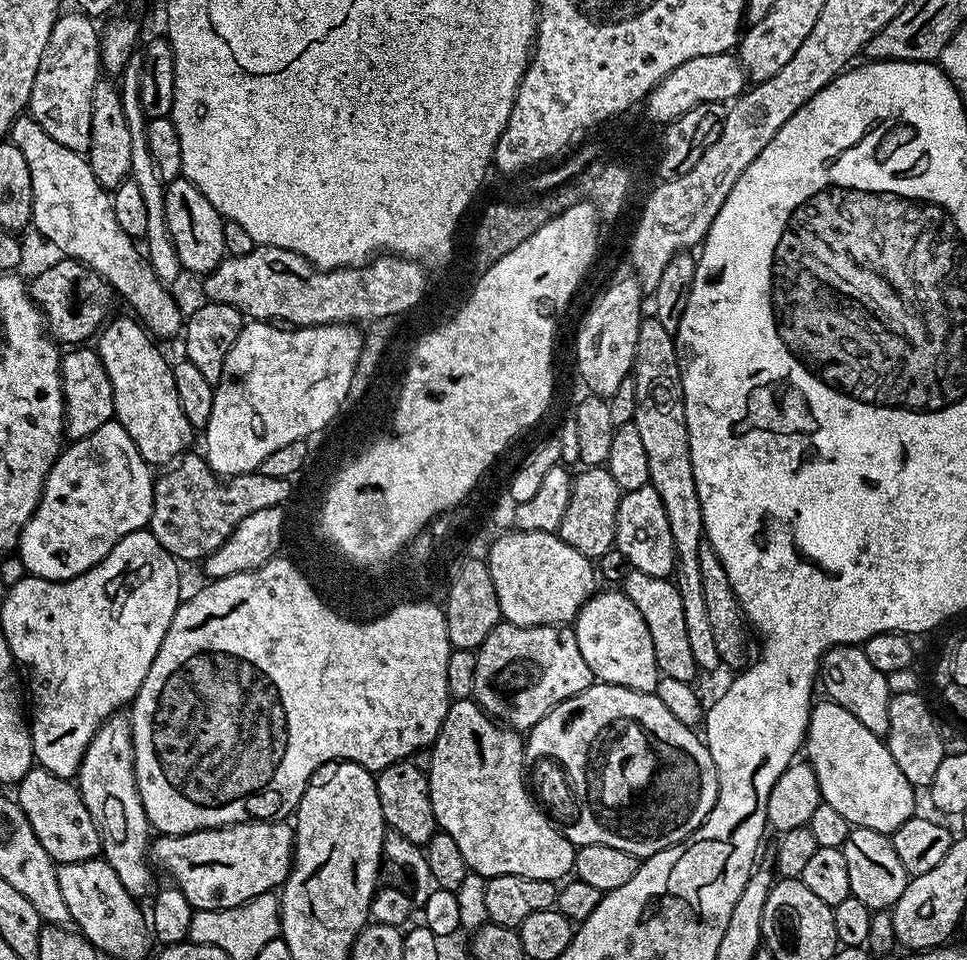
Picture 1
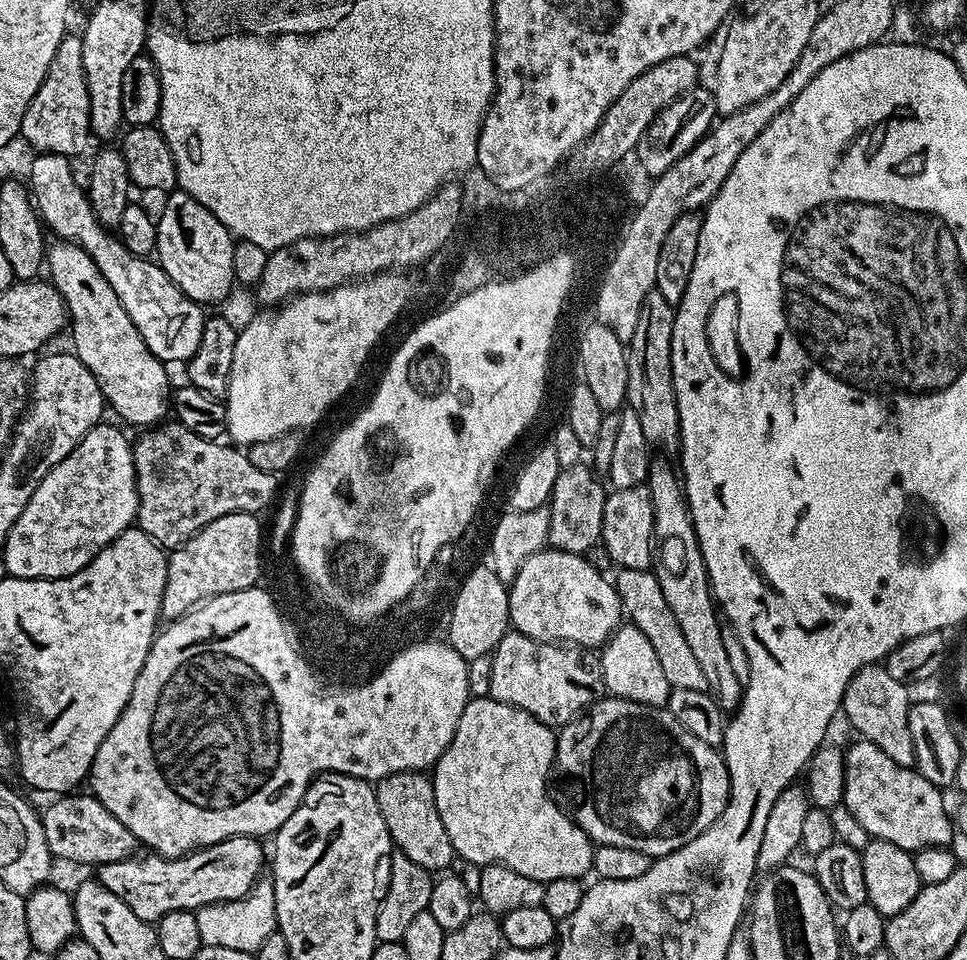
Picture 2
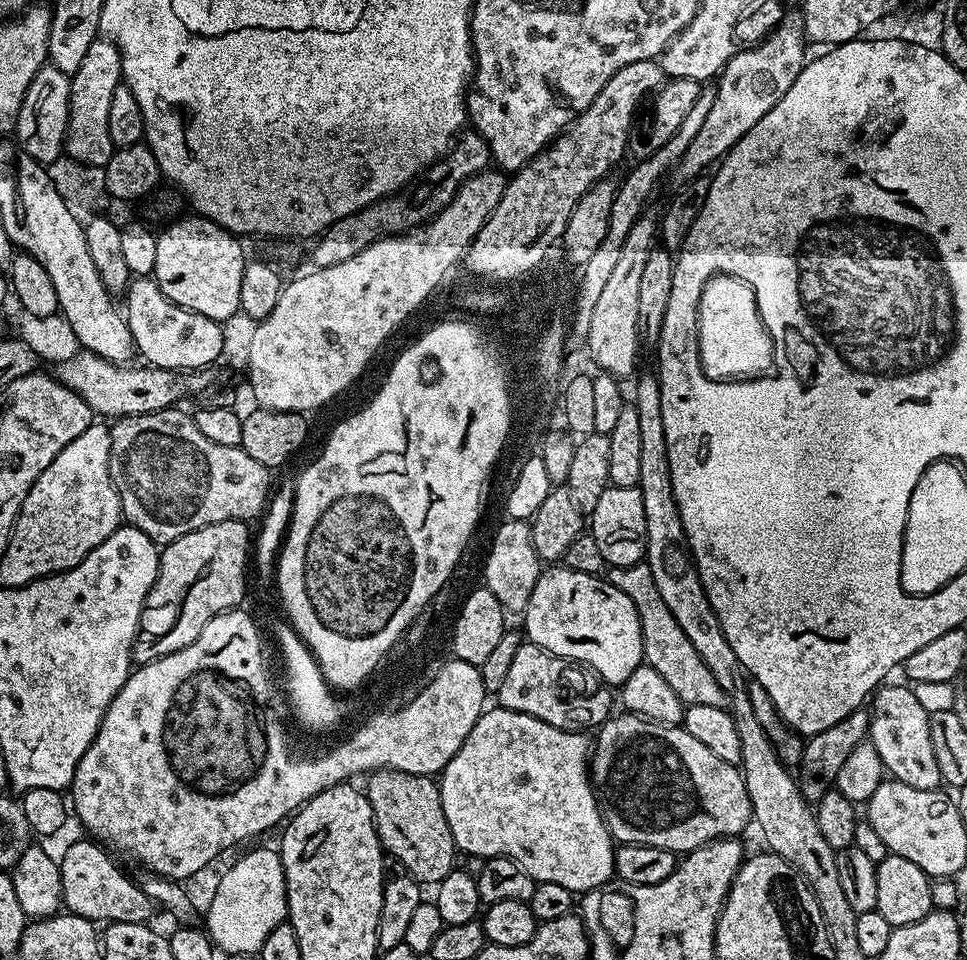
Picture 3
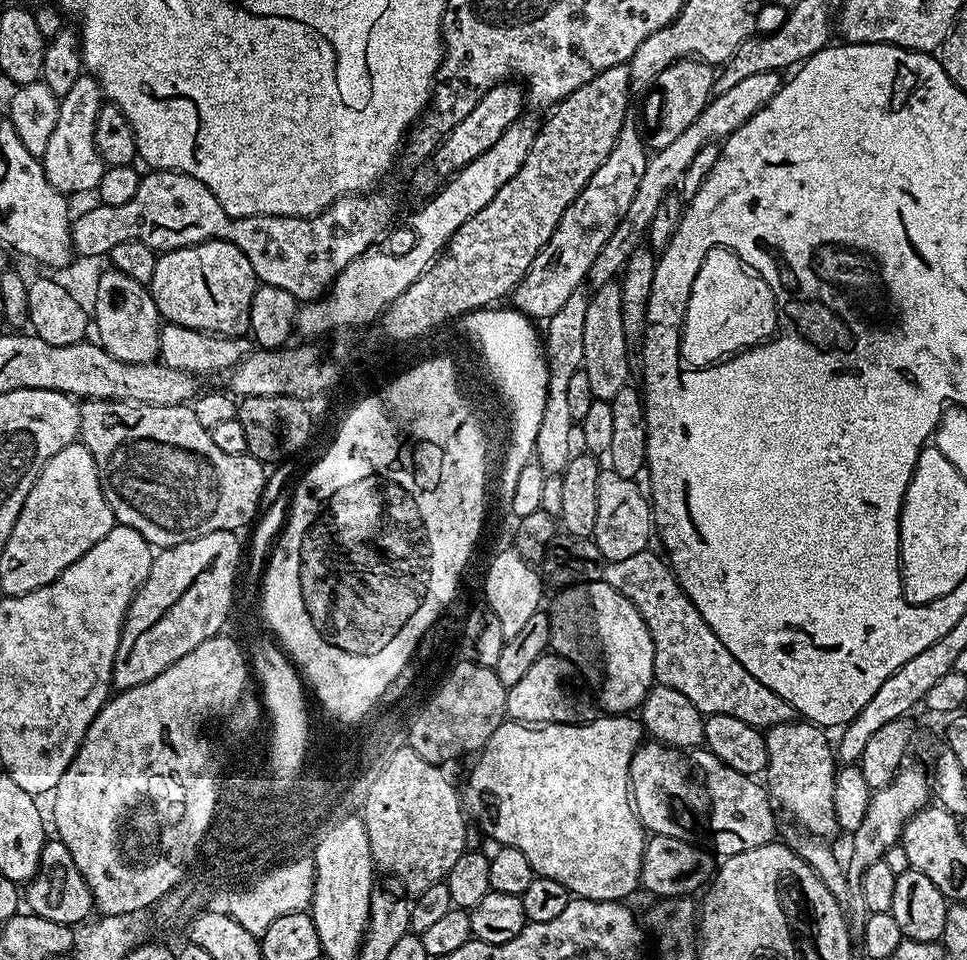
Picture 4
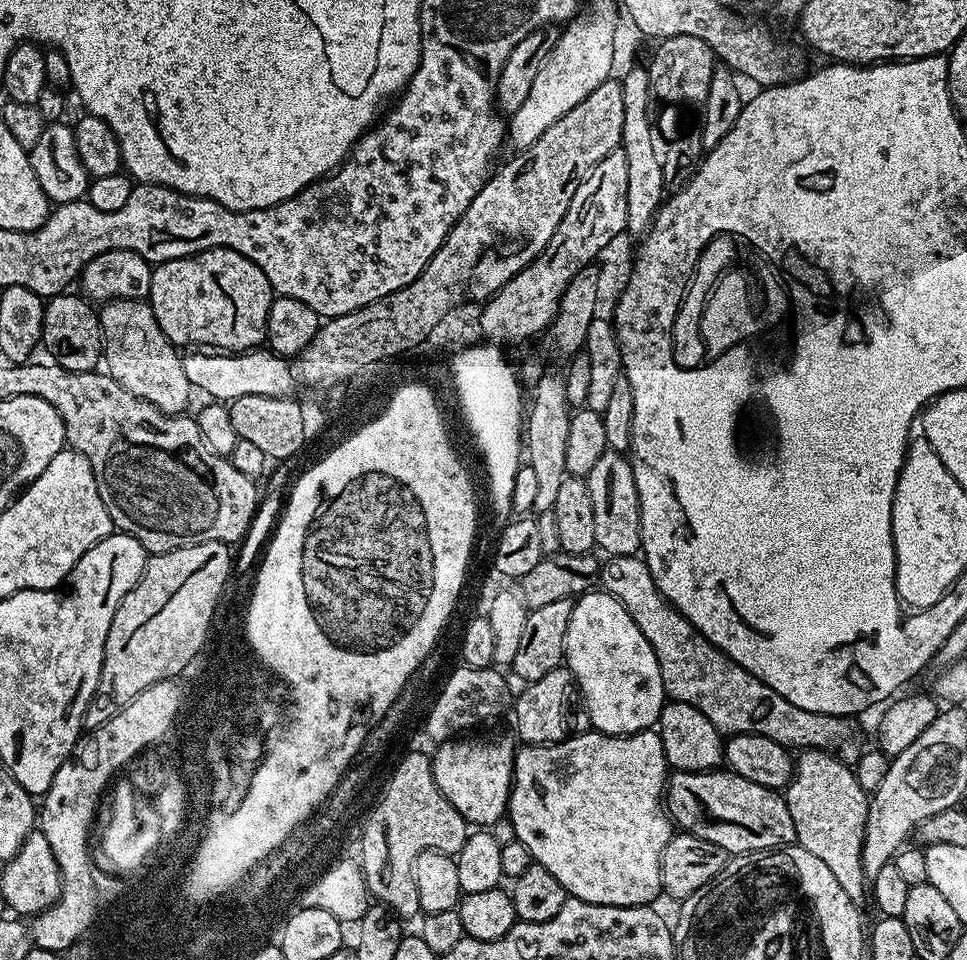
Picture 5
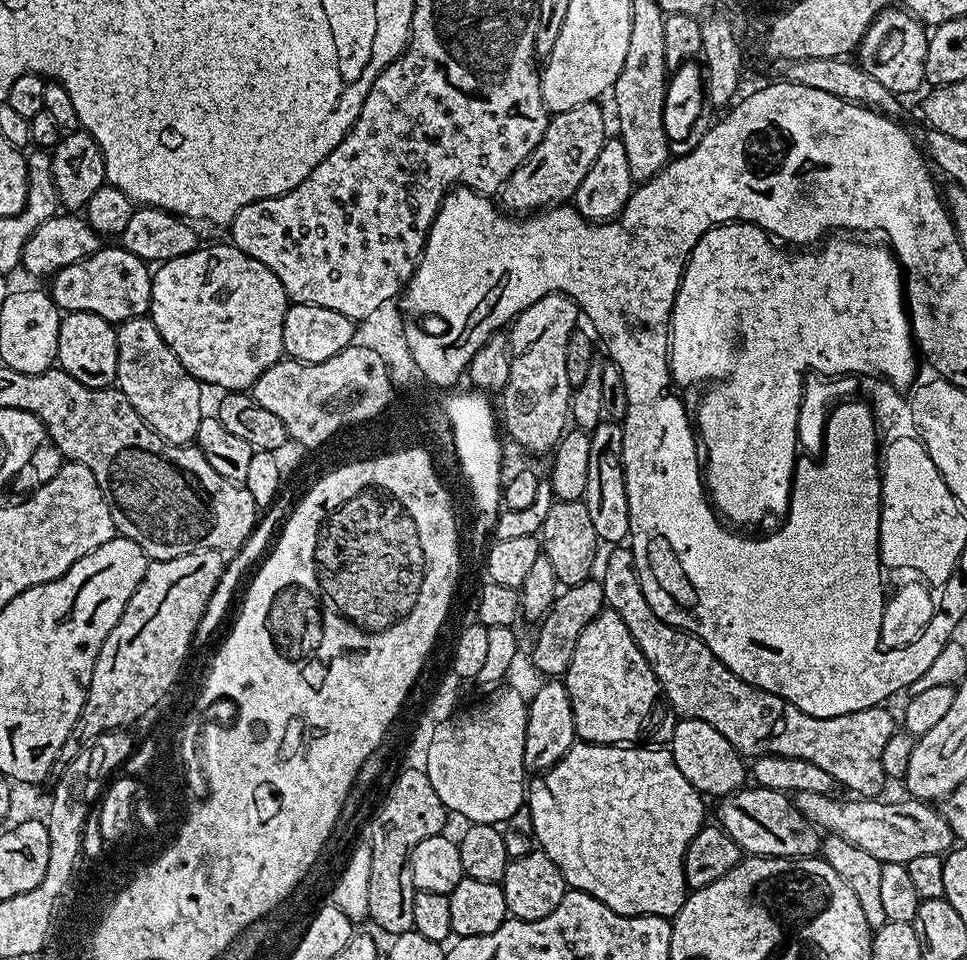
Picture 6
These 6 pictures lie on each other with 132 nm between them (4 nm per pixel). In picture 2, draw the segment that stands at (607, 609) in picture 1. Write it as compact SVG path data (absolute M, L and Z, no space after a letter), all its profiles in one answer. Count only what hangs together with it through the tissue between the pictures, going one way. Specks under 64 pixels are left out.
M625 623L612 633L608 643L603 645L599 658L604 686L611 695L617 696L619 700L629 700L655 708L667 705L673 689L670 682L666 682L666 674L654 655L654 646L650 646L646 634L642 634L642 630L638 630L632 623Z

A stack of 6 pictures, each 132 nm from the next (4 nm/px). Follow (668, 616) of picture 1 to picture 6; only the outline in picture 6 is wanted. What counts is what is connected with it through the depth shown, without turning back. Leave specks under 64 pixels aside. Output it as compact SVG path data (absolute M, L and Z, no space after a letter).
M616 546L611 549L608 557L603 557L604 576L604 603L611 611L626 622L626 630L638 642L638 650L650 662L650 670L658 678L662 686L665 698L672 705L673 712L677 717L685 720L701 720L710 722L722 738L726 738L741 756L745 758L755 758L757 756L782 756L800 758L802 761L813 762L822 770L826 770L838 784L846 784L848 787L858 790L857 793L873 793L873 788L880 787L886 782L884 771L882 770L882 751L886 748L886 743L896 731L893 716L883 705L867 707L866 710L852 711L850 714L836 715L834 718L824 719L814 715L808 715L805 711L798 709L788 700L781 696L770 694L766 690L756 688L752 684L747 684L738 674L734 674L717 658L702 642L699 636L692 632L681 632L679 628L671 628L654 610L650 610L650 602L642 594L642 586L638 582L638 574L634 567L634 554L631 547Z

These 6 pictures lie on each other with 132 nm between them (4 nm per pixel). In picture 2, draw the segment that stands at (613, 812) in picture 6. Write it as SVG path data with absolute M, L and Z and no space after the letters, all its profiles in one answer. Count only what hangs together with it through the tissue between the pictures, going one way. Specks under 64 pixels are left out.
M478 696L469 699L467 706L462 710L462 718L458 718L458 730L454 730L454 738L450 746L441 754L434 765L434 771L430 779L434 786L434 798L438 806L438 814L442 814L442 826L446 826L446 834L450 834L452 851L461 861L470 864L505 864L510 870L518 870L518 874L526 874L526 878L543 880L545 882L554 878L584 878L592 872L592 853L594 851L593 841L579 828L575 819L568 816L548 797L548 771L553 771L556 759L556 737L557 733L549 725L534 718L526 710L518 710L509 704L503 704L493 700L491 696Z

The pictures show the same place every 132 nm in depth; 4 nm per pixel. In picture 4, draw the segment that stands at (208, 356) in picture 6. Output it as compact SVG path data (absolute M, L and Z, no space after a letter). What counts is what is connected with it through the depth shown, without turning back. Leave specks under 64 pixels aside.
M207 240L198 246L186 246L173 252L157 255L154 278L150 291L161 317L167 323L210 332L217 336L243 337L250 322L250 302L254 298L258 281L246 254L225 240Z

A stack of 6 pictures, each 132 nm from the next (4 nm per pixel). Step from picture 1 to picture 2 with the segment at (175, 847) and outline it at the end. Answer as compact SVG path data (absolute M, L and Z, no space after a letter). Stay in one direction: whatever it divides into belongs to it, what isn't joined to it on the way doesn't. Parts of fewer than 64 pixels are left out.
M235 836L217 844L168 860L164 856L144 854L139 858L99 865L98 879L110 894L118 894L138 918L155 925L174 910L196 912L208 904L221 904L247 896L266 868L266 848L254 836Z

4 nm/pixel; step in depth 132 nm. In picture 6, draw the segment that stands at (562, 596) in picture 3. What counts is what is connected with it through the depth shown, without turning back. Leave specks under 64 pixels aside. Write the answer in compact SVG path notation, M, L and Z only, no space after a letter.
M611 610L599 612L578 634L574 658L562 677L574 710L574 730L585 744L632 746L641 741L656 746L669 743L678 719L664 696L662 686L650 670L650 662L638 650L638 642L626 630L626 622Z

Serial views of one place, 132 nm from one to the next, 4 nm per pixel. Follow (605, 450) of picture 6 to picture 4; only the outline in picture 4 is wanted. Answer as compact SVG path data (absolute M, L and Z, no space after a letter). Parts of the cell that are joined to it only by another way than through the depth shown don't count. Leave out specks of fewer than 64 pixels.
M610 470L601 471L598 478L598 514L594 521L594 530L591 539L596 541L598 550L604 555L605 561L617 560L618 558L630 558L633 554L645 551L648 544L654 540L654 517L649 497L639 488L639 483L630 478L621 478Z

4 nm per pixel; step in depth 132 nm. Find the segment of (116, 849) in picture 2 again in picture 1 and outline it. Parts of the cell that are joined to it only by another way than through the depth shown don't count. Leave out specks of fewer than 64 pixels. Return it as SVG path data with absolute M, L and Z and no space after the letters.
M35 766L22 778L15 792L14 799L26 814L30 826L34 828L34 834L38 834L42 850L46 850L46 854L50 854L50 858L56 861L57 865L95 860L101 855L100 835L94 826L94 818L90 818L90 810L86 810L80 797L80 789L72 780L63 780L50 774L50 770Z

